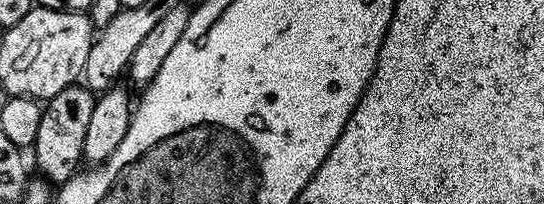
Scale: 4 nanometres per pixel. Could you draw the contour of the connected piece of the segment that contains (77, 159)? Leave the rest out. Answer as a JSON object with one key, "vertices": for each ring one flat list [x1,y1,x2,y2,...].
{"vertices":[[75,84,64,88,64,92,56,92,43,105,40,116,40,129,36,132,36,140,32,147,37,172,50,184,61,184,79,173,84,159,84,136,88,132,88,120,92,116,92,108,96,94,85,84]]}

